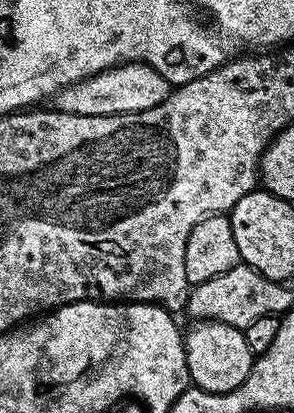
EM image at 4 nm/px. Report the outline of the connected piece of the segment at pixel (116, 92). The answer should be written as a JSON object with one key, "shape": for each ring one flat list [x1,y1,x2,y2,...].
{"shape":[[128,61,111,69,103,69,83,81,66,85,55,94,53,105,61,113,125,115,137,111,149,111,149,107,157,107,165,103,172,88,165,75,161,75,161,71,157,71,152,65,146,65,144,61]]}

